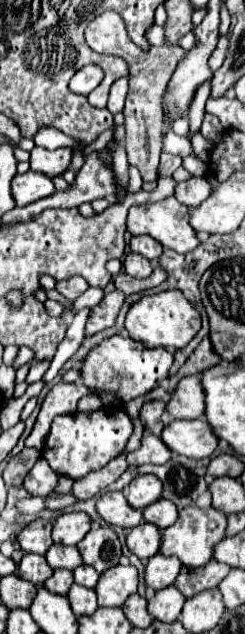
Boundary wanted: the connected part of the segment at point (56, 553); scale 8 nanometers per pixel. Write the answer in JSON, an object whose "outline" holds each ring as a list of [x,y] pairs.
{"outline":[[[51,545],[51,549],[47,551],[45,557],[47,557],[49,567],[53,567],[53,569],[69,569],[69,571],[73,571],[75,567],[79,567],[83,563],[77,547]]]}

